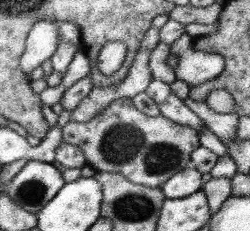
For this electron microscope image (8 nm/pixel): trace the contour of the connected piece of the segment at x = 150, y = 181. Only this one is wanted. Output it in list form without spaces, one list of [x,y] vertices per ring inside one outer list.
[[[131,97],[114,99],[99,115],[89,121],[70,120],[62,127],[62,140],[79,148],[85,156],[86,165],[97,172],[121,173],[129,181],[152,188],[160,188],[170,177],[190,166],[191,152],[200,147],[198,135],[192,127],[171,121],[165,116],[145,115],[132,104]]]

